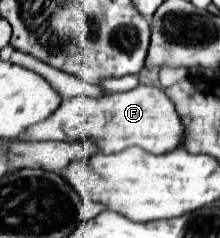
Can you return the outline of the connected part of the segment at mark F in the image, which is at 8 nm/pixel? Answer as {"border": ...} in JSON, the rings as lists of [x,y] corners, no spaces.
{"border":[[[137,86],[129,92],[107,94],[101,98],[75,96],[63,100],[61,108],[49,116],[49,120],[35,124],[25,132],[27,140],[83,140],[91,138],[101,144],[105,154],[121,152],[129,146],[139,146],[151,154],[173,152],[185,142],[185,124],[175,110],[175,104],[169,100],[163,88],[155,86]]]}

